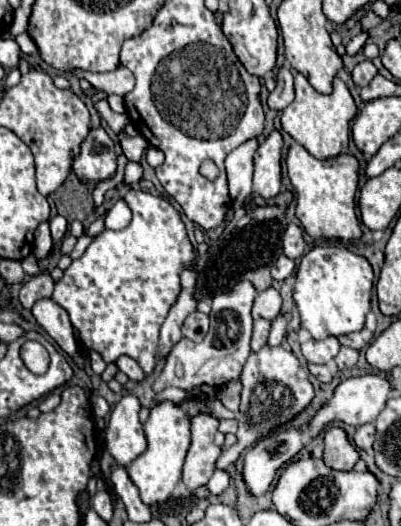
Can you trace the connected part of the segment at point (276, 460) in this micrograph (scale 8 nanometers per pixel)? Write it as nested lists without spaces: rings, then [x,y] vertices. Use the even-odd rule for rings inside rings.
[[[290,425],[278,427],[246,451],[244,481],[252,495],[264,495],[278,467],[288,463],[302,449],[302,433],[304,431],[294,431]]]

